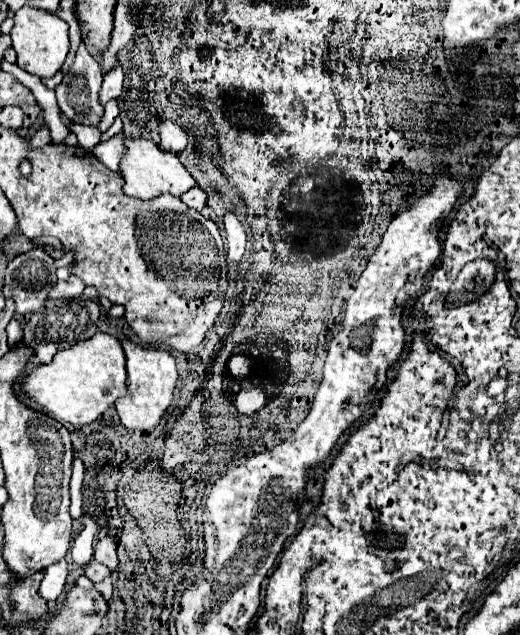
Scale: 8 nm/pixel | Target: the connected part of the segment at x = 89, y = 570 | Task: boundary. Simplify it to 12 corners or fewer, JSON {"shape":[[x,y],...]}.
{"shape":[[91,560],[85,564],[85,576],[91,582],[101,582],[111,574],[109,568]]}

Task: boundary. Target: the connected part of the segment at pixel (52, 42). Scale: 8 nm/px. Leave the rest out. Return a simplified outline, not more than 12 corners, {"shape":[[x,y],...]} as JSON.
{"shape":[[39,8],[15,12],[17,66],[39,78],[61,70],[67,24]]}

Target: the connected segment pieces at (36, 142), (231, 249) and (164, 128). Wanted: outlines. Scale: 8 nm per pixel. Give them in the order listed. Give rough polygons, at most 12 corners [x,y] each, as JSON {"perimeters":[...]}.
{"perimeters":[[[43,126],[31,138],[31,146],[51,144],[49,126]],[[227,214],[227,260],[239,262],[245,252],[245,230],[233,214]],[[171,120],[159,122],[163,150],[179,154],[185,132]]]}

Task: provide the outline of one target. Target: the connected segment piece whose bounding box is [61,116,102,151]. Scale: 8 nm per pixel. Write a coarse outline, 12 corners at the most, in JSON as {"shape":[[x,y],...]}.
{"shape":[[63,122],[76,134],[79,147],[91,151],[99,142],[98,128]]}

